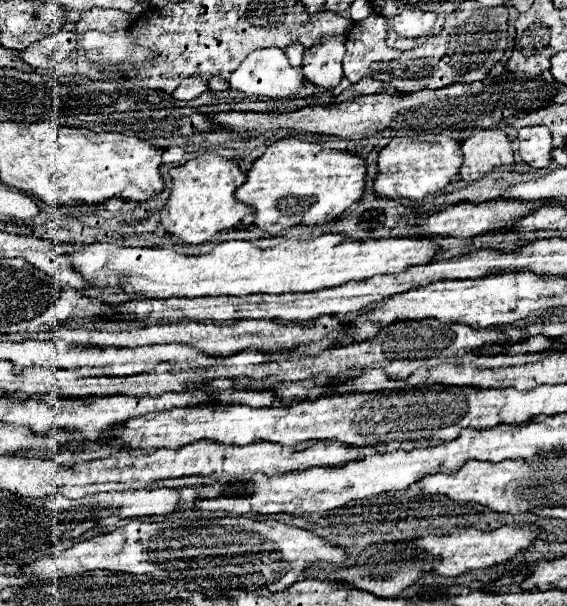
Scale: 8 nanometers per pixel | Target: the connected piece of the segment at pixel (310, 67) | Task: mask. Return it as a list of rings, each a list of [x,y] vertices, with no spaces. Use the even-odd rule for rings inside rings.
[[[328,36],[322,38],[315,47],[305,51],[303,61],[304,76],[308,82],[332,90],[342,80],[342,58],[344,58],[346,38]]]

